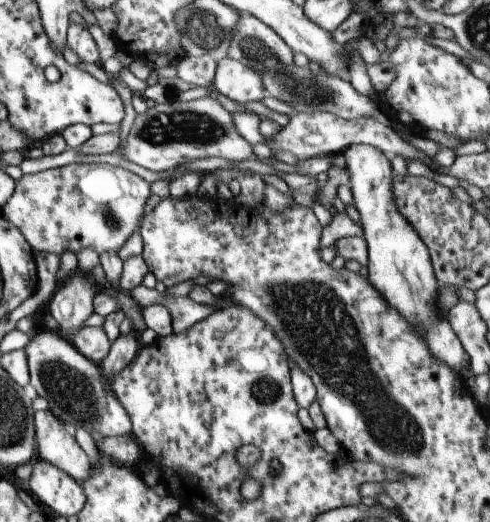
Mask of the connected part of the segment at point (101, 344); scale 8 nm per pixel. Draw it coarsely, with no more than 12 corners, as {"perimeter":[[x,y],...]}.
{"perimeter":[[103,326],[81,328],[72,345],[97,365],[111,347]]}

